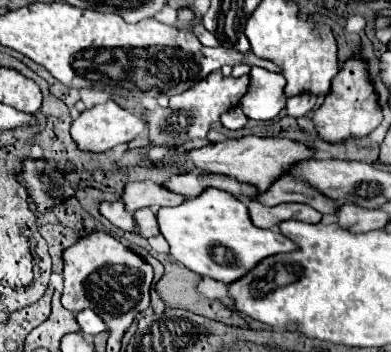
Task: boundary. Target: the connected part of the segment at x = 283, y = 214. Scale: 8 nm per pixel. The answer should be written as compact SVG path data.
M247 202L249 206L249 216L255 226L259 228L275 228L277 224L285 220L299 220L299 222L309 222L317 224L321 220L321 214L305 204L279 204L279 206L263 206L261 202Z

